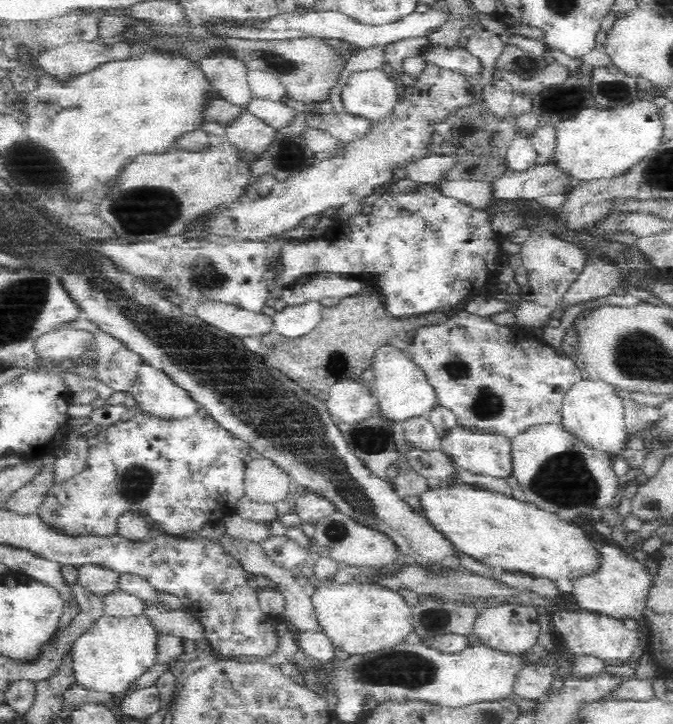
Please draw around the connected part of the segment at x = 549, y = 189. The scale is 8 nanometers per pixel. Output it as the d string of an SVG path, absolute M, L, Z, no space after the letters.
M555 162L542 165L534 165L524 172L514 172L506 170L499 178L494 179L495 198L504 200L516 200L521 198L523 202L536 199L538 196L550 196L550 194L566 194L575 184L575 179L571 174L565 172Z

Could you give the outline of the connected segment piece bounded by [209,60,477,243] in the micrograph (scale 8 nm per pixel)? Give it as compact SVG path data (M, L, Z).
M424 60L424 64L426 66L420 75L414 76L416 80L414 85L405 86L402 98L398 97L396 104L390 108L390 113L370 121L370 128L364 132L364 136L343 142L334 154L318 162L309 162L307 167L298 174L294 174L284 182L276 183L268 196L249 203L243 201L228 204L229 207L209 224L212 237L228 238L233 243L278 240L281 238L281 233L298 226L304 218L323 213L333 206L341 207L348 203L362 201L376 193L382 184L392 182L394 170L406 170L410 163L434 155L430 152L430 144L432 144L432 136L436 134L436 126L447 122L457 110L468 108L477 97L473 92L473 80L470 76L456 70L448 70L430 61Z

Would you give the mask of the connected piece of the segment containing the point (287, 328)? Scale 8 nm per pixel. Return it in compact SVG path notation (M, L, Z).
M310 300L301 304L287 305L284 310L276 312L274 331L296 338L314 330L321 322L322 312L326 310L324 301Z

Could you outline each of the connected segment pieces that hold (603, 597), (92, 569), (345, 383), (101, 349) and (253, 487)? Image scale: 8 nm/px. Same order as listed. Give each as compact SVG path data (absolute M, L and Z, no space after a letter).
M607 542L599 548L602 564L598 572L573 580L571 594L576 604L574 608L602 613L618 620L640 620L643 618L650 589L654 586L655 575L650 574L646 564L636 561L630 550L609 545Z
M95 564L77 567L77 583L96 596L104 596L118 589L119 573Z
M346 378L334 384L325 404L328 412L342 422L358 422L370 416L374 408L373 388L369 389L363 383L363 380Z
M76 320L70 326L95 334L94 351L99 363L93 378L110 388L113 393L130 392L143 358L132 352L121 340L103 333L88 320Z
M270 459L248 460L243 478L244 497L254 503L274 504L286 500L293 481Z

